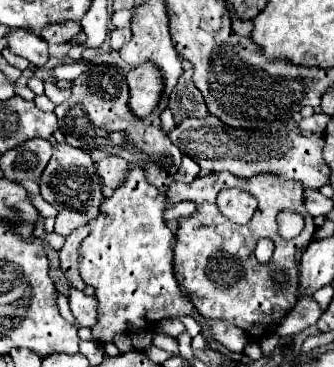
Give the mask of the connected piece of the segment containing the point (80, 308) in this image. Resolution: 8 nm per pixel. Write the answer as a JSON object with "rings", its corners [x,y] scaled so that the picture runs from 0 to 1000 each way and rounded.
{"rings":[[[213,785],[207,839],[237,888],[260,888],[260,894],[284,888],[284,872],[290,872],[290,812],[284,807],[260,807],[260,801]]]}

